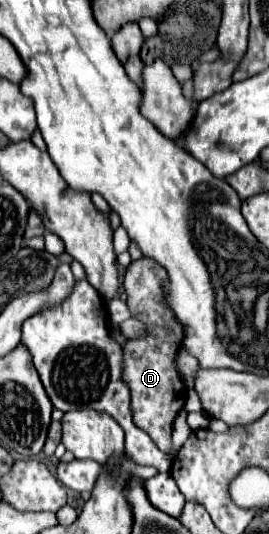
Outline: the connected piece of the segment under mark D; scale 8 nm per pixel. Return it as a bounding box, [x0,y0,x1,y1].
[123,257,187,455]

